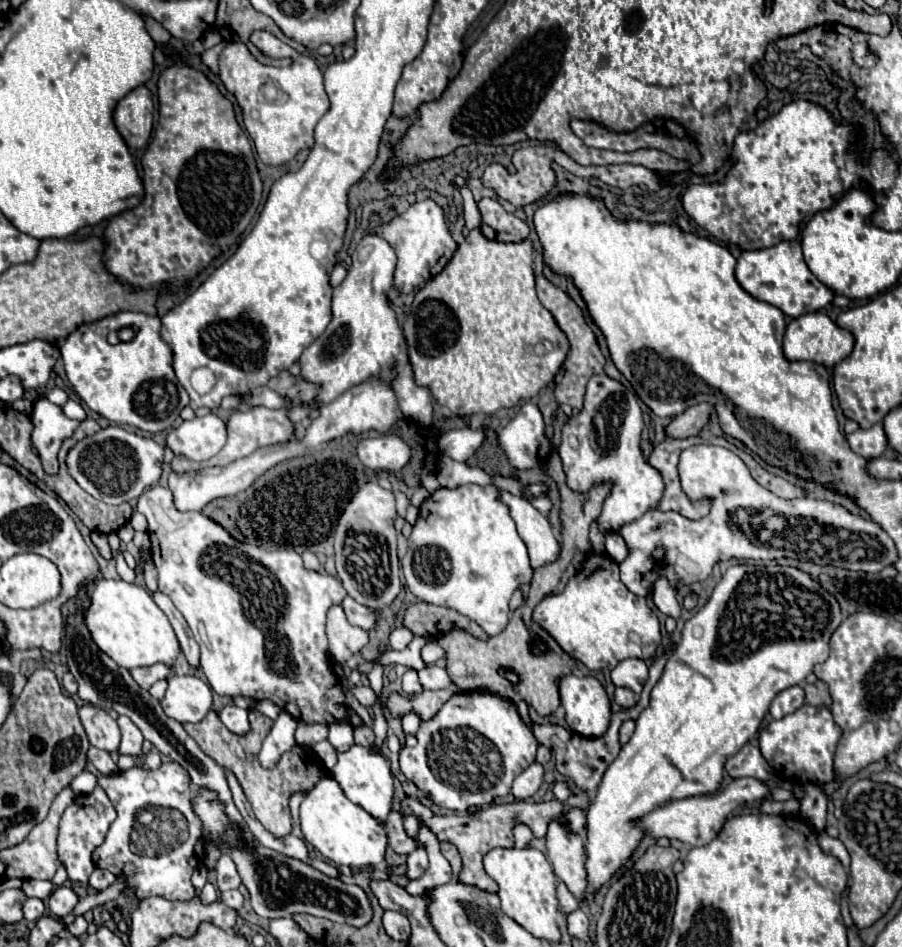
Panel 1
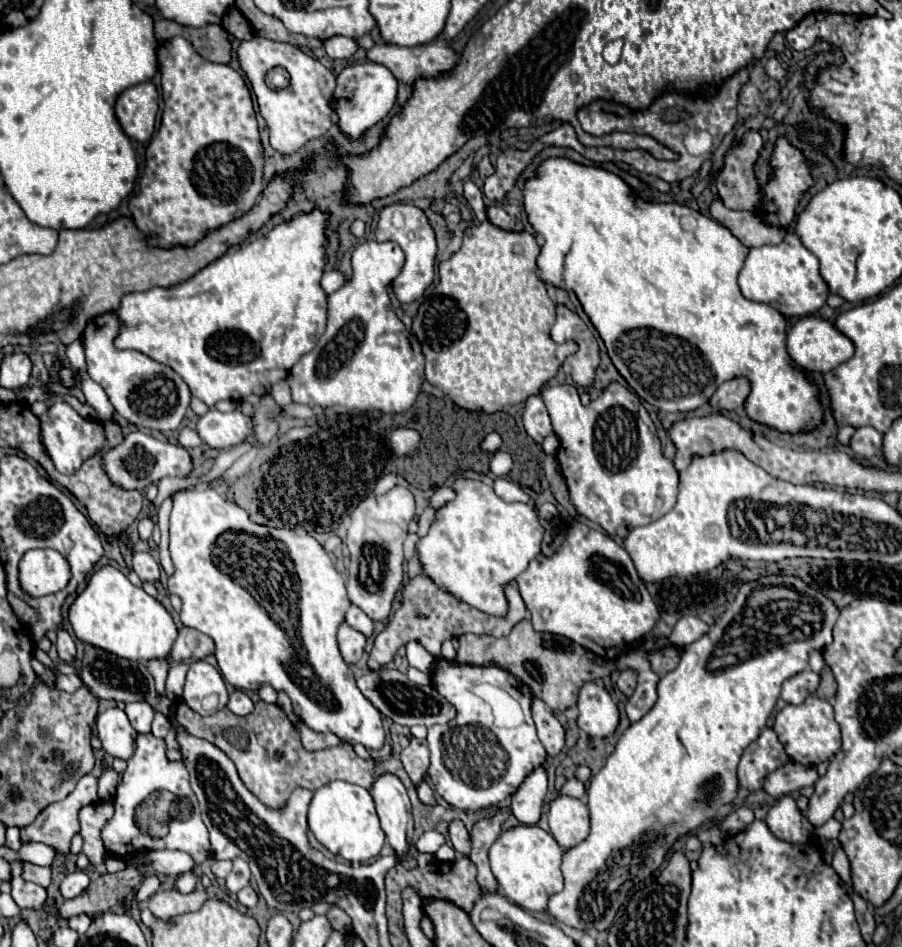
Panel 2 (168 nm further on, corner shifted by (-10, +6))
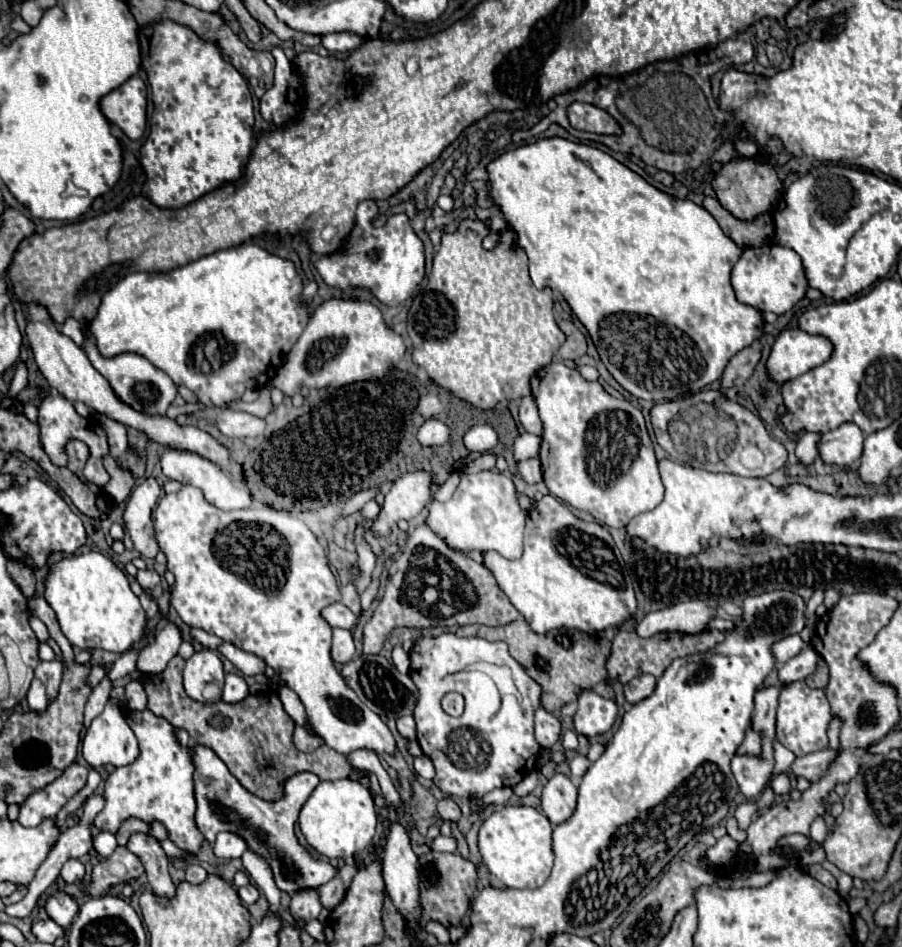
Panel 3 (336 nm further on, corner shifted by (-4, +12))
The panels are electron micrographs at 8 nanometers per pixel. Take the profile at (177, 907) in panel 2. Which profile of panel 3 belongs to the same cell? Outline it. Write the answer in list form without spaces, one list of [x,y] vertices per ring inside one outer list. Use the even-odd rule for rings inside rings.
[[[134,834],[128,840],[126,848],[142,860],[152,894],[162,896],[162,898],[174,898],[176,886],[170,880],[170,874],[166,868],[166,854],[160,848],[158,840],[152,838],[150,834]]]

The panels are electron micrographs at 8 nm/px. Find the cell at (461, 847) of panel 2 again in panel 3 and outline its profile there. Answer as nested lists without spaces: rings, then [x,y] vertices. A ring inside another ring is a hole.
[[[444,798],[444,800],[438,802],[438,814],[446,822],[458,822],[462,818],[462,812],[460,812],[458,804],[452,798]]]

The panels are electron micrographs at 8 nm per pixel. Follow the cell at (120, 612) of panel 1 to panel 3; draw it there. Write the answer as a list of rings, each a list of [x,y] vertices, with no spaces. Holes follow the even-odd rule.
[[[100,552],[74,554],[52,566],[46,580],[46,602],[56,612],[64,636],[80,650],[100,648],[122,654],[148,636],[148,616],[130,590],[126,574]]]

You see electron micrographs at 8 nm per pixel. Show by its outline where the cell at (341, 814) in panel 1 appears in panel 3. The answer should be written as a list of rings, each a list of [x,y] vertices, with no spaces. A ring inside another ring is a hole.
[[[350,778],[320,782],[302,806],[298,820],[300,830],[312,848],[316,848],[322,856],[344,860],[350,860],[354,854],[370,846],[376,834],[376,822],[378,814],[368,788]]]

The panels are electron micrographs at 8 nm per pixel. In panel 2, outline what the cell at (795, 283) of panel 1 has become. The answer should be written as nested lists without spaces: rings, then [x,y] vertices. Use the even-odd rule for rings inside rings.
[[[788,232],[786,238],[776,246],[750,248],[750,254],[738,276],[738,286],[744,298],[752,302],[770,304],[786,318],[802,318],[816,314],[830,294],[826,282],[820,276],[818,258],[800,244],[794,232]]]

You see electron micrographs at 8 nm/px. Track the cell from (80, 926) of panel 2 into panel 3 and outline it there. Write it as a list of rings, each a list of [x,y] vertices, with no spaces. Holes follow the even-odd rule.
[[[56,892],[48,902],[46,902],[46,912],[48,916],[58,922],[64,930],[70,928],[74,916],[78,914],[78,904],[68,896],[68,894],[62,894],[62,892]]]

